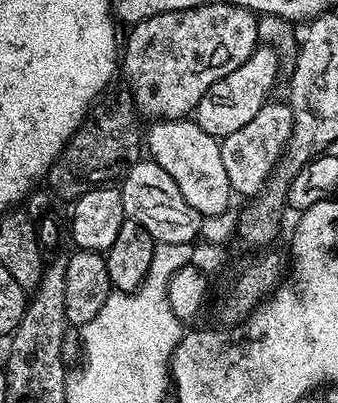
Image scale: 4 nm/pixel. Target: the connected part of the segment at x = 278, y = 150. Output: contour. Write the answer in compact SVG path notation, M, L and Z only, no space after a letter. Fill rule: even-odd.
M268 101L246 126L239 127L234 134L220 140L223 167L226 168L227 179L234 194L254 197L261 192L284 154L292 131L293 110L290 106L283 101Z

